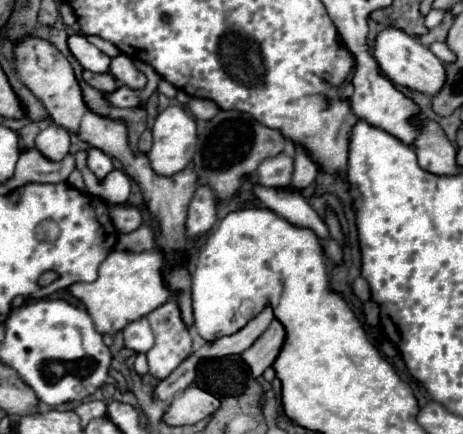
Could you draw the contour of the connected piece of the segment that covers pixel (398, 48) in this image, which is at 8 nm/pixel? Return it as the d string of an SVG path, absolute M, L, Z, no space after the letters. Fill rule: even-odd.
M388 26L376 34L376 42L372 46L372 56L378 62L378 68L388 80L396 86L416 90L422 94L436 94L444 86L444 64L430 52L430 48L418 44L404 30Z

